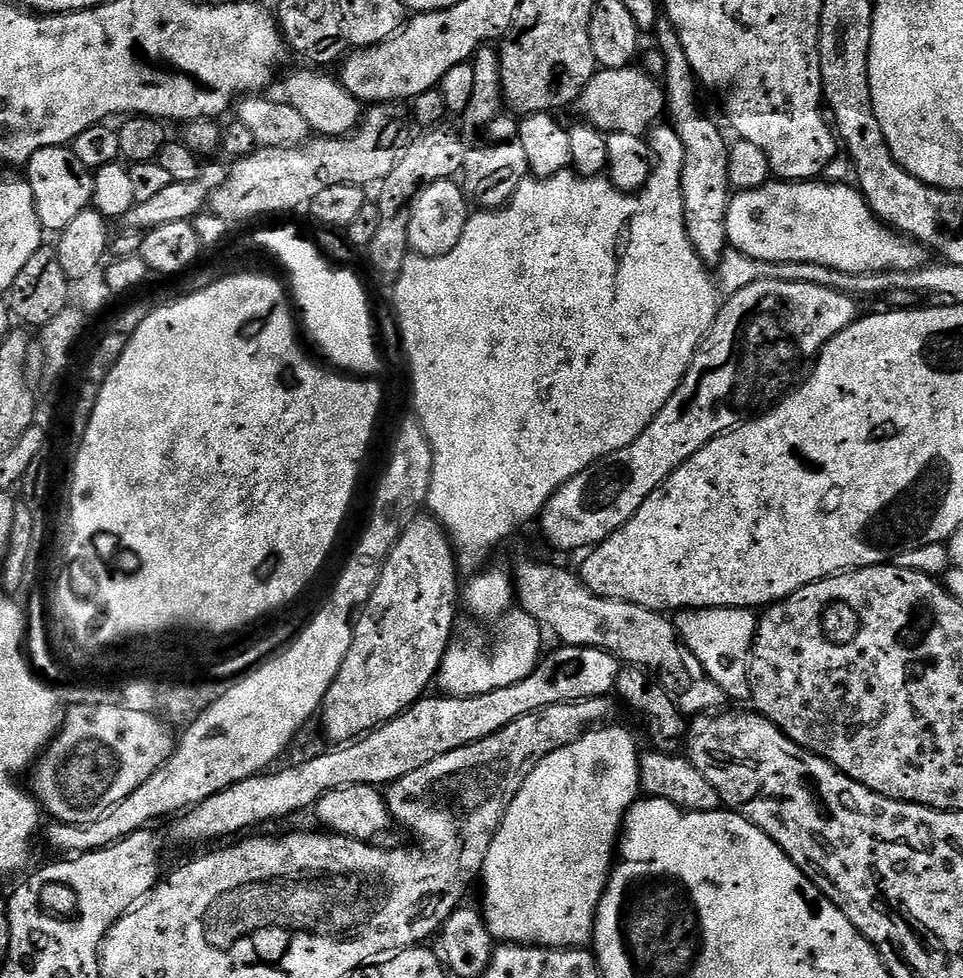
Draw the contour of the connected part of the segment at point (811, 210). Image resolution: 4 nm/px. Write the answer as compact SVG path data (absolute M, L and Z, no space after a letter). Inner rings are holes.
M769 182L754 190L737 191L729 199L726 210L729 245L752 260L771 264L817 264L823 268L833 268L835 272L844 272L848 276L873 276L876 272L909 272L924 267L924 245L897 234L879 220L870 210L859 187L851 183L820 183L824 182ZM876 232L886 243L893 244L900 251L900 256L888 256L885 260L876 261Z

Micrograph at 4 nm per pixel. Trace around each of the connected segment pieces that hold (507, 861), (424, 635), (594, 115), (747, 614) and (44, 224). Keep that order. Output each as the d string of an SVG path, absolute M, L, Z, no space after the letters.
M597 726L570 742L570 746L562 746L542 758L504 811L482 869L482 915L493 941L546 948L591 945L596 907L612 873L624 813L641 795L641 753L636 752L636 740L624 728L608 727L612 726Z
M428 514L417 520L416 517L409 519L386 558L368 603L354 621L350 650L342 662L342 670L338 670L338 678L320 705L318 720L324 723L324 732L332 739L333 745L349 743L404 715L407 708L429 691L427 688L431 684L433 687L440 675L440 664L446 650L454 640L452 631L456 628L455 604L458 604L456 572L458 556L443 524Z
M636 67L600 68L584 87L578 108L584 111L583 119L593 124L597 131L605 134L621 132L644 136L647 128L651 129L657 123L655 120L665 115L666 101L661 81L655 76L648 75L641 67Z
M694 608L681 611L674 623L685 648L702 662L702 670L706 670L708 677L718 682L733 701L747 701L748 661L752 659L757 613L750 608Z
M71 147L43 148L32 155L26 165L26 179L34 194L34 206L40 226L48 234L59 234L92 202L93 173L72 153Z

